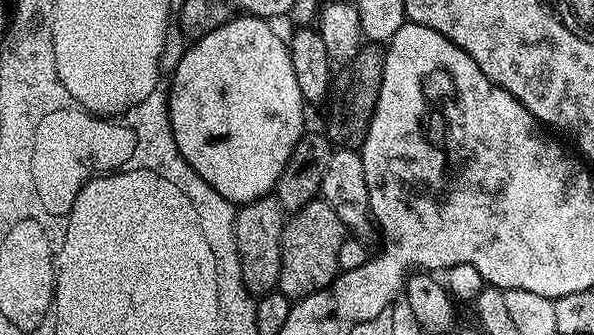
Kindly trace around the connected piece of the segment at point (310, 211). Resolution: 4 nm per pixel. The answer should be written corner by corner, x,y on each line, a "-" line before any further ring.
316,200
294,211
283,223
278,293
298,300
325,289
341,270
339,253
343,250
343,234
343,221
328,202

